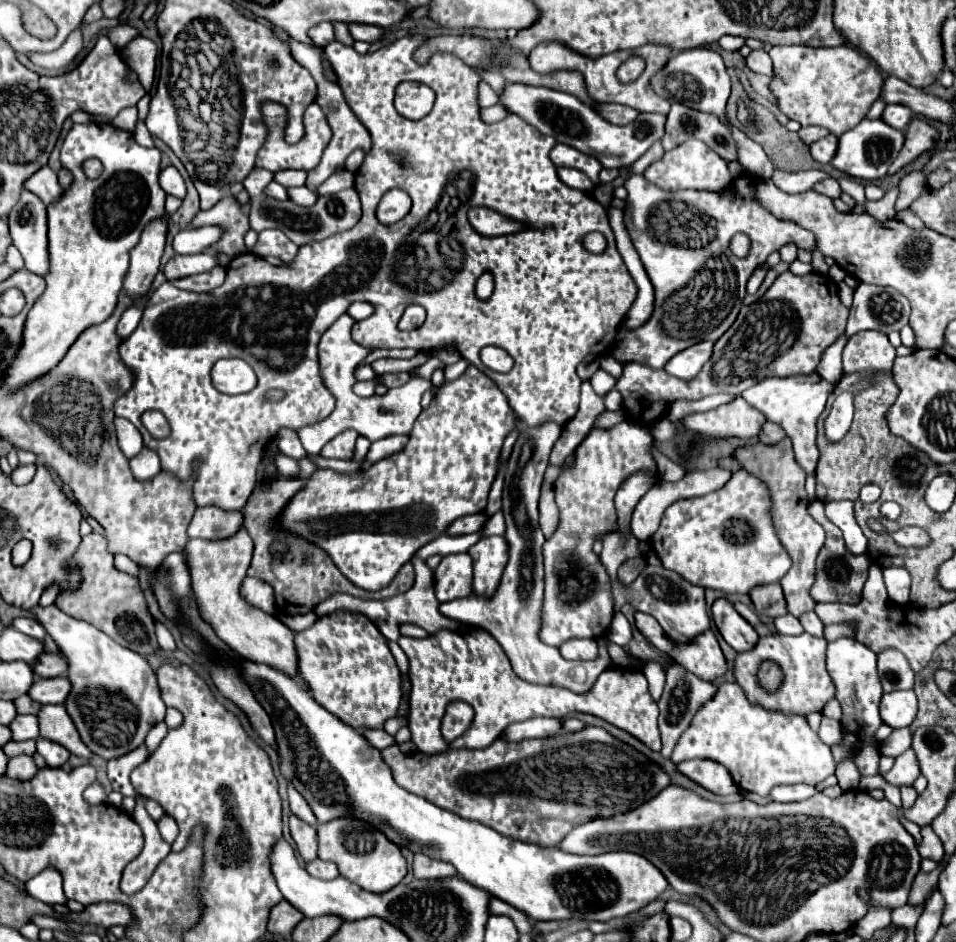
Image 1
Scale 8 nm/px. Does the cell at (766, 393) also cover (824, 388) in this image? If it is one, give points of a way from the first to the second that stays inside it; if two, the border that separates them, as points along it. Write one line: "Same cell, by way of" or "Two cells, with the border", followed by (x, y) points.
Same cell, by way of (794, 390)

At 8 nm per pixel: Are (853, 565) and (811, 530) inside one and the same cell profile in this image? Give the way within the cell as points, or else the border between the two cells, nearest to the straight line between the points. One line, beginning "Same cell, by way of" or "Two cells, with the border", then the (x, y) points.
Two cells, with the border (811, 501), (811, 504), (808, 506), (810, 516), (818, 524), (821, 524), (826, 531), (825, 544), (822, 546), (816, 560), (816, 581), (814, 584)

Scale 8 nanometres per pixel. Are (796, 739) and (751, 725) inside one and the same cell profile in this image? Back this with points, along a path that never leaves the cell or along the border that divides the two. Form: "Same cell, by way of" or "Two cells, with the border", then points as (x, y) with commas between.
Same cell, by way of (780, 731), (766, 731)

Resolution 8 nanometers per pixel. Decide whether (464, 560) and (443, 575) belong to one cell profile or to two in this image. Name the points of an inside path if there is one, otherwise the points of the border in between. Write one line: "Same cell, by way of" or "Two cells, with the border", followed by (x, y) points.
Same cell, by way of (455, 570)

